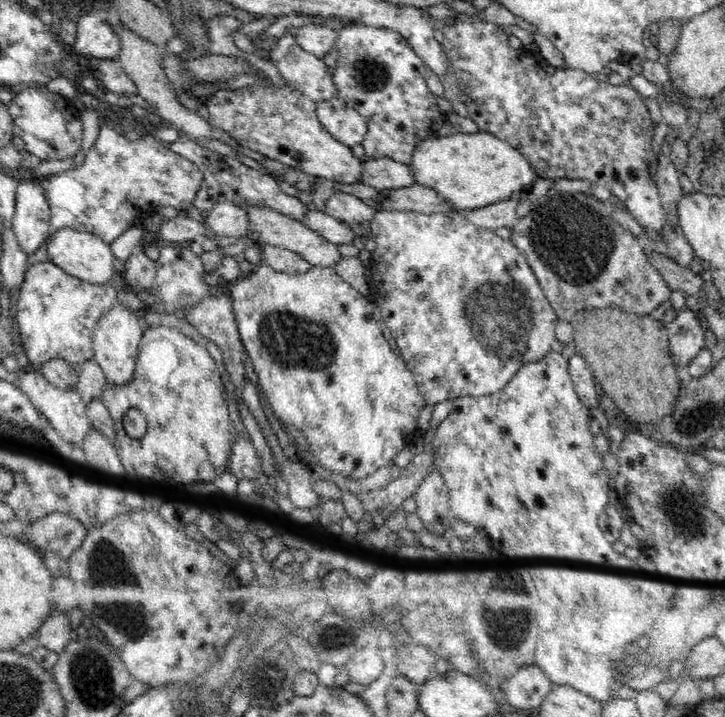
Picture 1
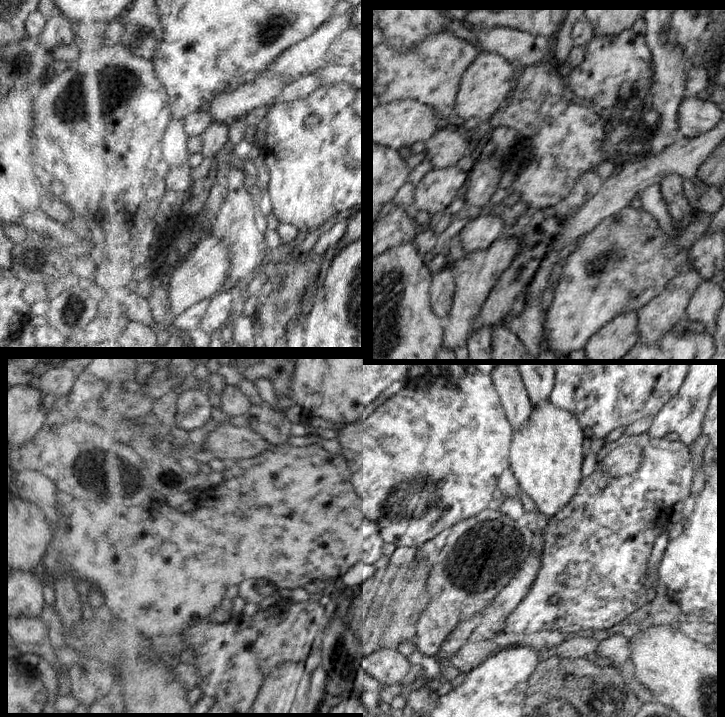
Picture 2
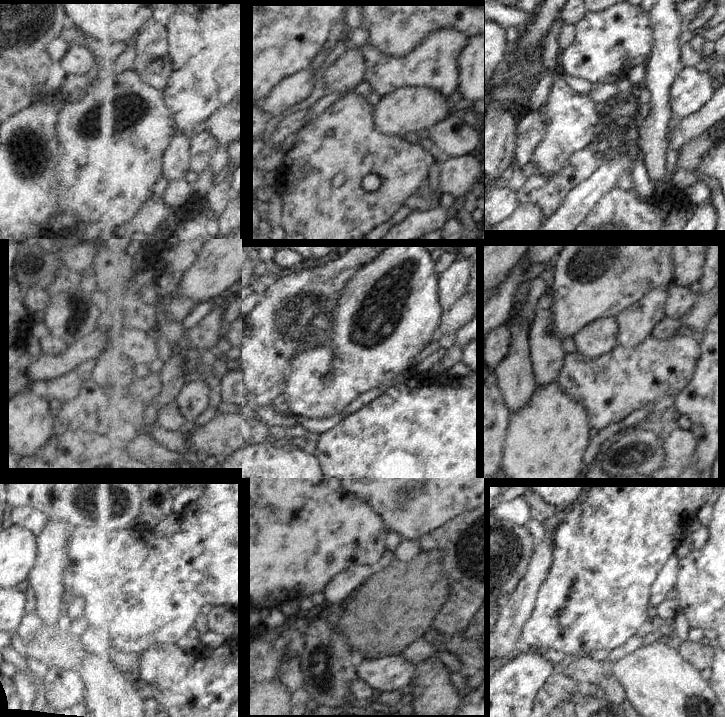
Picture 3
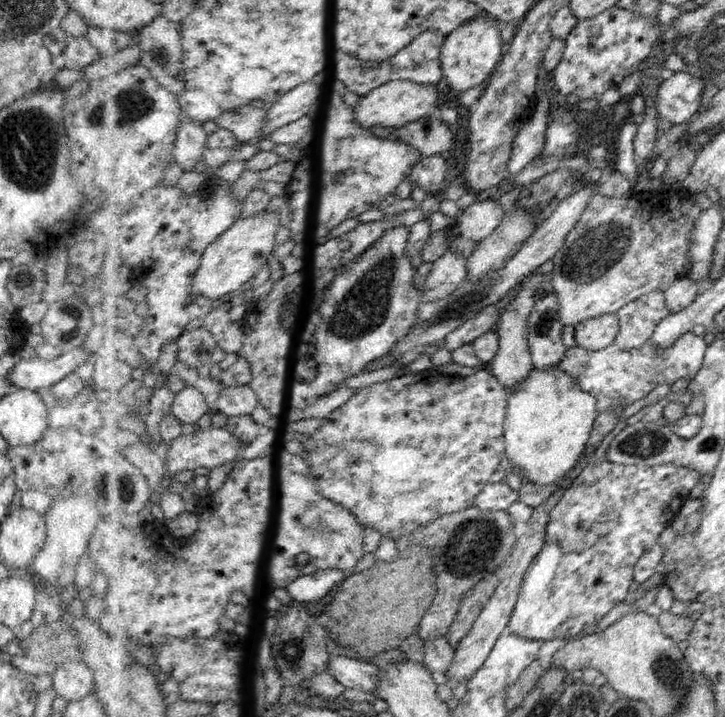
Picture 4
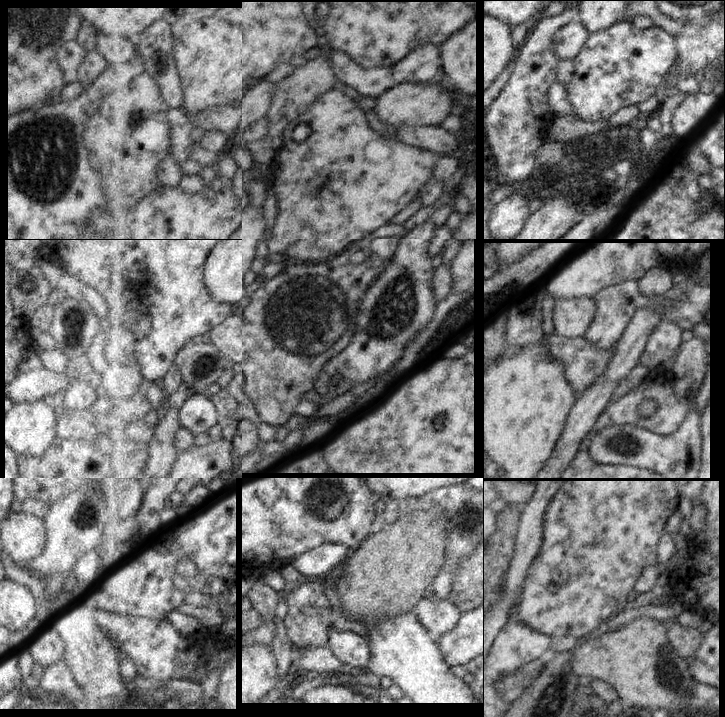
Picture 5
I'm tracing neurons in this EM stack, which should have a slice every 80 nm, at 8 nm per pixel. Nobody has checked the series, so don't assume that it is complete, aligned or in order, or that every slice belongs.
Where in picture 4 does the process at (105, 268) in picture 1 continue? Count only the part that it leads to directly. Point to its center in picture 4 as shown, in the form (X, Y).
(471, 55)

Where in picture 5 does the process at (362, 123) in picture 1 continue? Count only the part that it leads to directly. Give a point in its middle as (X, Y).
(572, 318)

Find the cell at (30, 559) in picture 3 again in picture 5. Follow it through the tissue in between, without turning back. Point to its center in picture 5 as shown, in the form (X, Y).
(22, 537)

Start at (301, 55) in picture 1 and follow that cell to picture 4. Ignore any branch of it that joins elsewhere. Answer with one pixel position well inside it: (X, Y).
(640, 320)

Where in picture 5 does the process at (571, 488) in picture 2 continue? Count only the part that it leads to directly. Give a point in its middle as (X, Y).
(525, 399)

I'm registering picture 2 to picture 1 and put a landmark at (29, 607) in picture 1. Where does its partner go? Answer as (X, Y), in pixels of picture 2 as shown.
(77, 5)

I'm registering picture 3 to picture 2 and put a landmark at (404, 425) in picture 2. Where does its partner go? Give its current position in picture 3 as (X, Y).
(395, 420)

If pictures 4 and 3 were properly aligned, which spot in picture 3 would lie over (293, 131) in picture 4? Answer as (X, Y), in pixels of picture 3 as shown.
(278, 129)

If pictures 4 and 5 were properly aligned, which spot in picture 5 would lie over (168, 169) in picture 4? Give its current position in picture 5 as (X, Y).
(170, 180)

